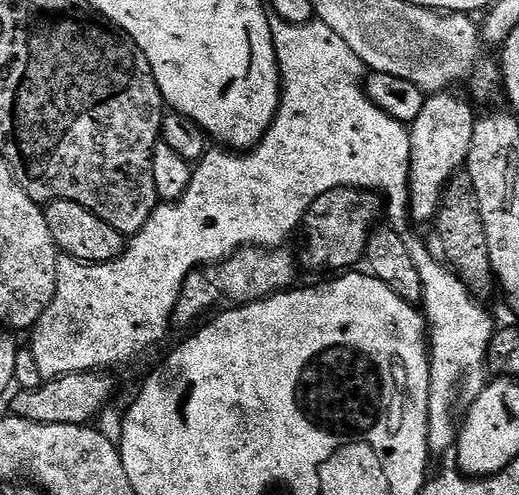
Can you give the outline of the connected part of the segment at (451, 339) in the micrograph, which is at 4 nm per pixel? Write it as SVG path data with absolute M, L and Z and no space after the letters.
M278 16L271 18L272 23L272 42L276 52L276 62L280 68L280 106L276 112L276 118L272 120L272 125L266 131L266 135L259 141L255 149L247 151L229 151L224 147L216 147L211 151L205 152L200 158L198 164L193 168L190 187L176 201L171 203L157 204L155 211L150 215L146 227L142 231L131 234L126 248L120 256L113 261L107 261L101 265L89 265L83 261L75 261L73 257L57 256L56 259L56 290L54 299L50 307L40 316L40 321L31 330L32 342L30 348L34 355L35 362L38 363L38 371L46 379L53 377L65 377L67 373L87 373L89 371L104 371L108 365L124 365L127 361L132 361L135 357L140 357L147 351L151 345L156 345L170 330L172 312L176 306L176 300L180 298L180 288L182 283L194 270L209 265L215 265L231 257L239 249L248 249L249 247L259 247L265 251L271 251L285 244L284 240L292 232L301 228L304 216L308 214L308 209L322 195L331 189L367 189L375 191L382 195L386 202L386 213L392 216L390 221L391 228L396 230L397 235L406 243L406 251L410 251L410 259L414 259L414 268L418 270L418 279L422 279L422 312L426 318L426 337L430 342L428 350L428 366L430 367L430 395L428 396L428 448L433 454L444 453L453 448L458 436L458 413L456 417L456 400L460 397L460 384L467 379L468 373L484 373L486 369L486 360L488 358L488 344L494 332L494 324L488 318L488 313L483 309L481 302L472 296L472 293L464 286L463 281L452 272L451 268L435 252L428 250L428 245L419 237L412 233L413 226L410 224L410 187L408 186L408 176L410 175L410 129L407 124L398 119L394 119L386 111L382 111L368 97L366 88L366 66L364 62L346 47L346 39L338 35L338 31L330 31L318 19L310 20L302 25L295 25L292 22L286 22Z

